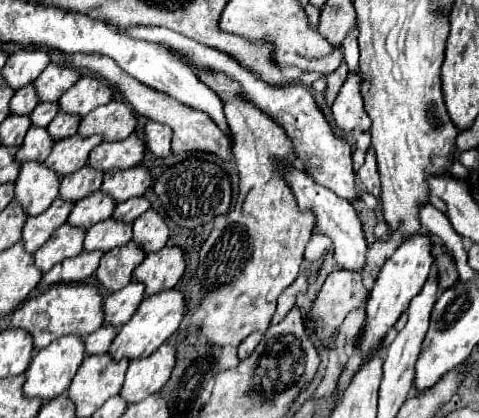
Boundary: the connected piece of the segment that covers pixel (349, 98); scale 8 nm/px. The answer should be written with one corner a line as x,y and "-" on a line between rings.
351,73
349,79
343,83
335,103
333,103
333,119
335,125
343,133
353,133
353,131
369,131
371,119
365,115
363,109
363,97
359,91
359,73

